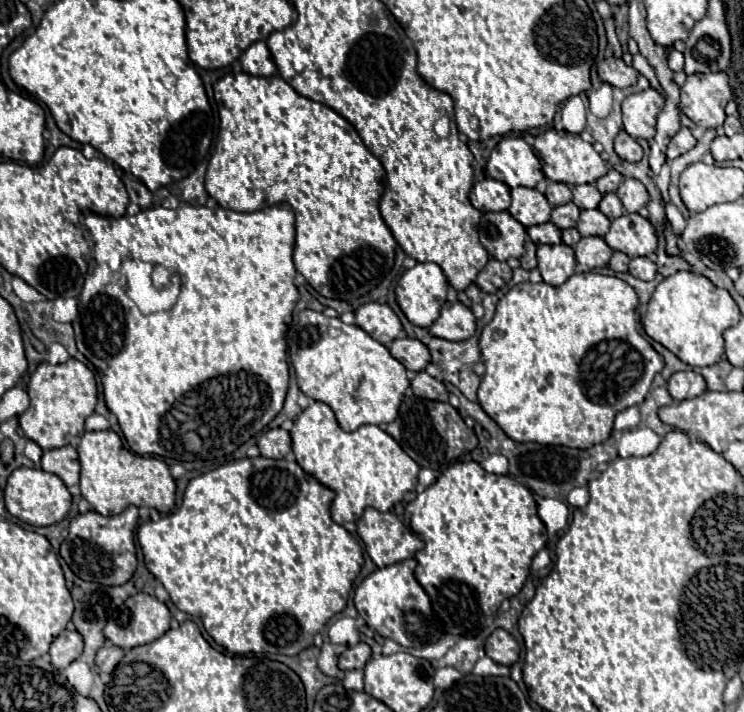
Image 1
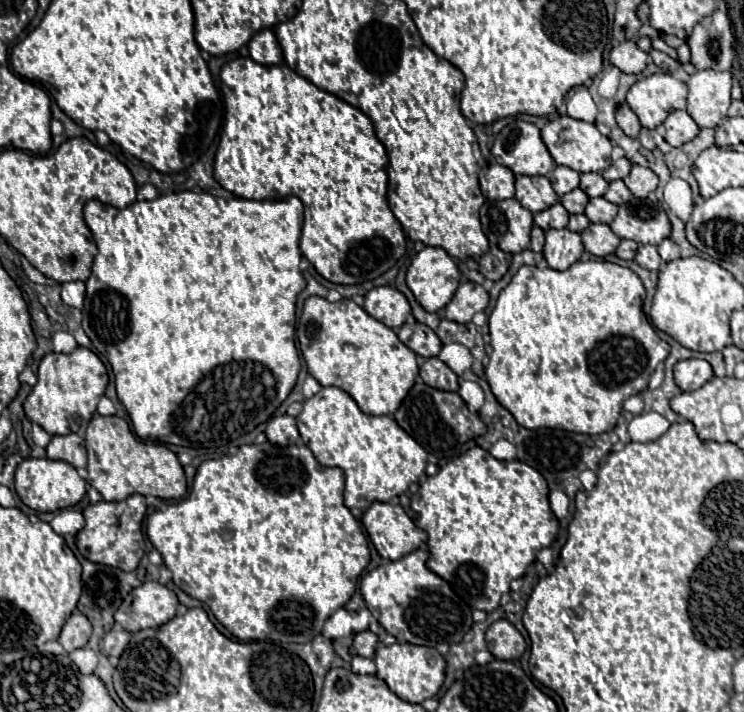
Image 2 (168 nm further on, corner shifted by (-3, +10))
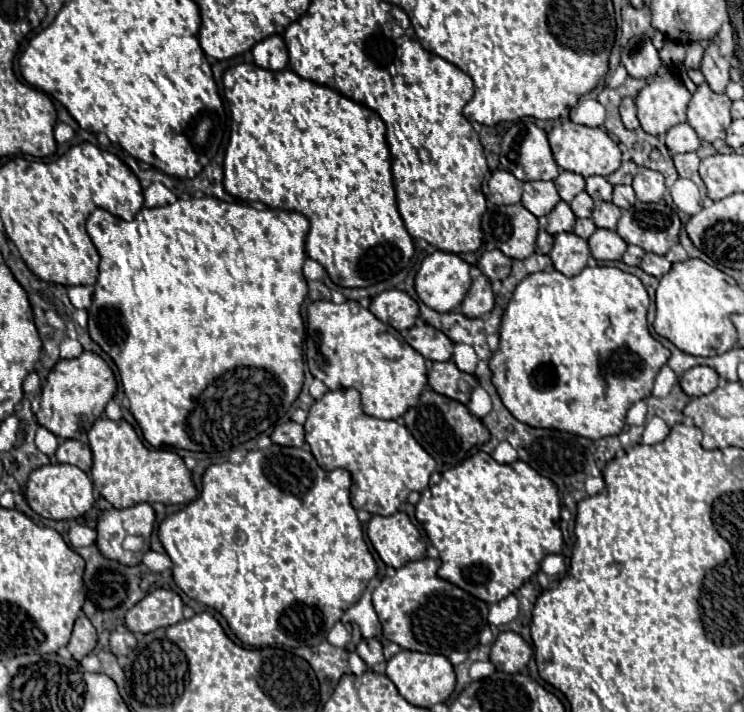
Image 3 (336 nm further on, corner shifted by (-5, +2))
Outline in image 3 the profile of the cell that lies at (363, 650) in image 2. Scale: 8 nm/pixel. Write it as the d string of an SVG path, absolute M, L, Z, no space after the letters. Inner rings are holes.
M376 638L362 640L362 642L356 646L356 652L358 652L358 656L368 664L368 668L372 668L374 664L378 664L378 662L384 660L384 656L382 656L382 644L380 644Z

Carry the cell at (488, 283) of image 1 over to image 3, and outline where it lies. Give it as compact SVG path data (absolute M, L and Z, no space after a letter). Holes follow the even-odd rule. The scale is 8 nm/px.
M490 250L490 252L484 252L476 264L480 268L480 272L490 280L490 282L496 282L496 280L504 280L508 274L510 274L510 268L512 268L512 258L500 254L500 250Z

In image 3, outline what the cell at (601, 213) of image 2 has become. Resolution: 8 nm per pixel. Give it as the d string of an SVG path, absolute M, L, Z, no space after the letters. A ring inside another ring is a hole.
M598 202L598 204L594 206L592 222L594 222L598 228L614 230L618 218L620 218L620 208L614 206L612 202Z

